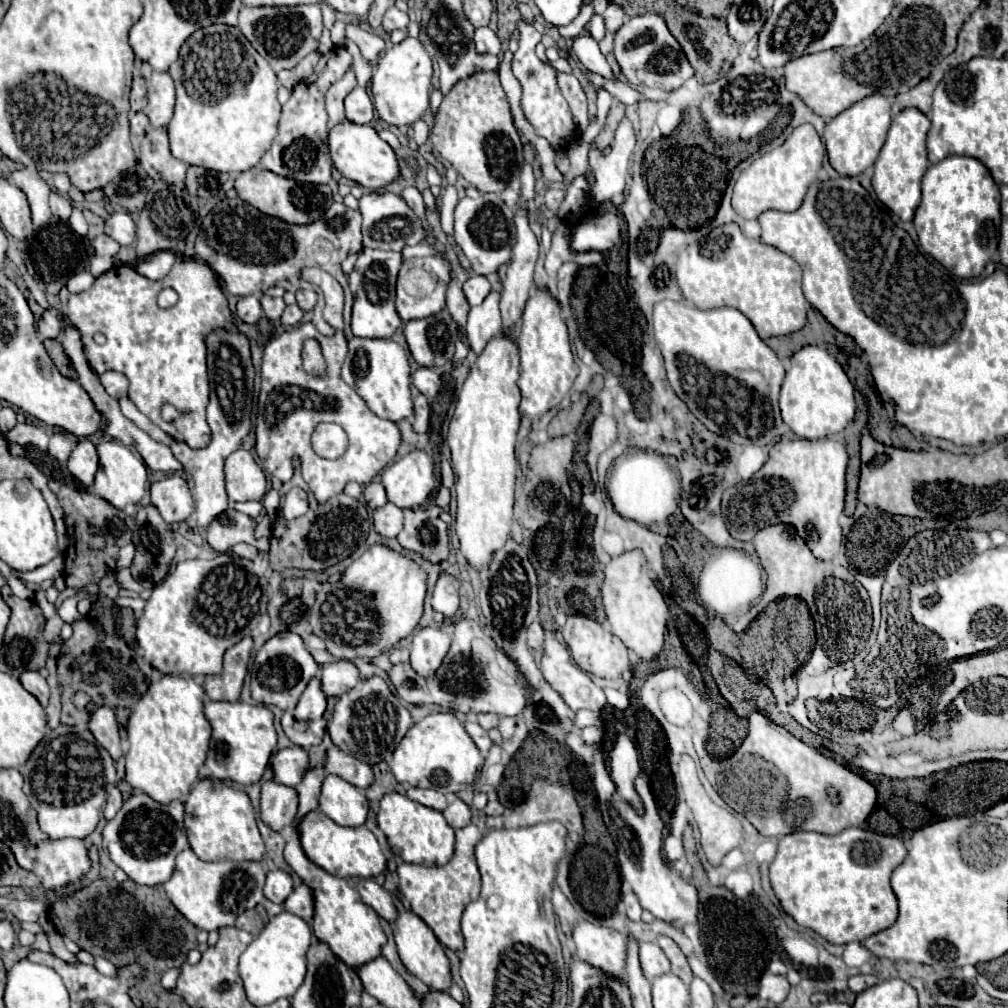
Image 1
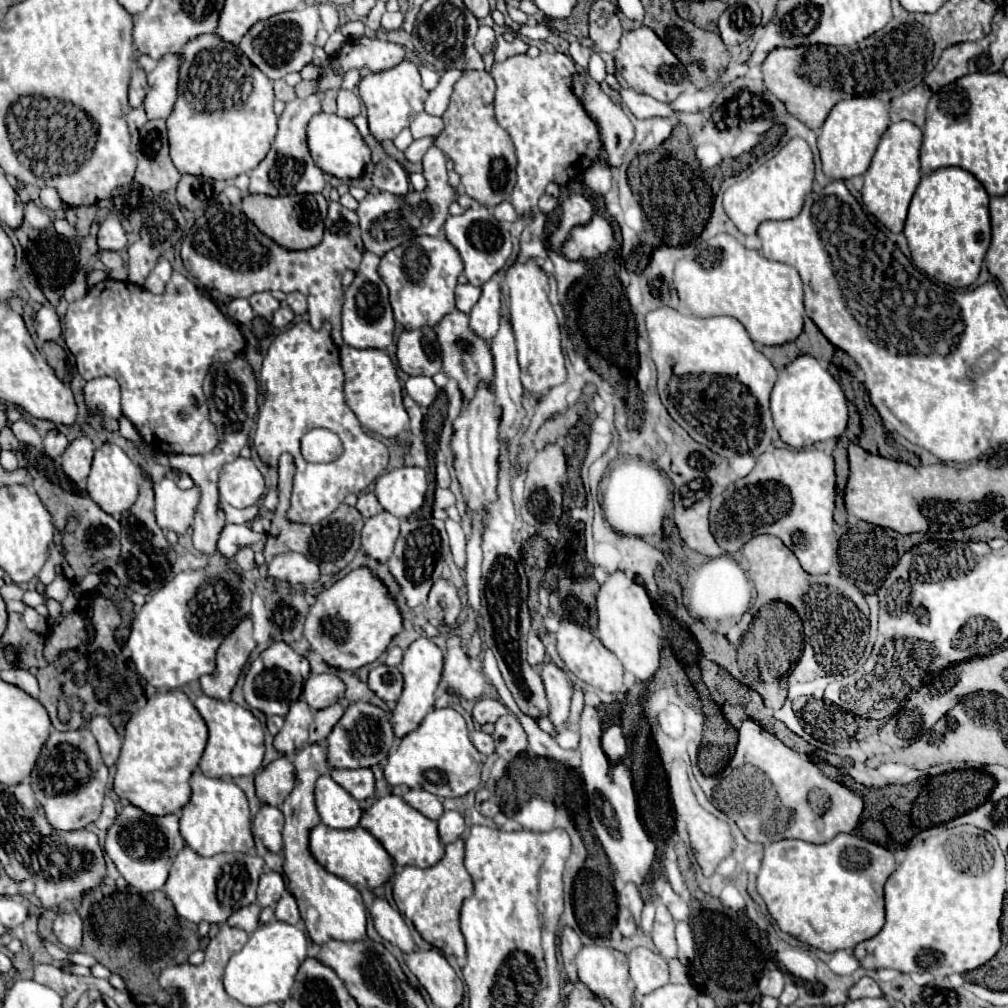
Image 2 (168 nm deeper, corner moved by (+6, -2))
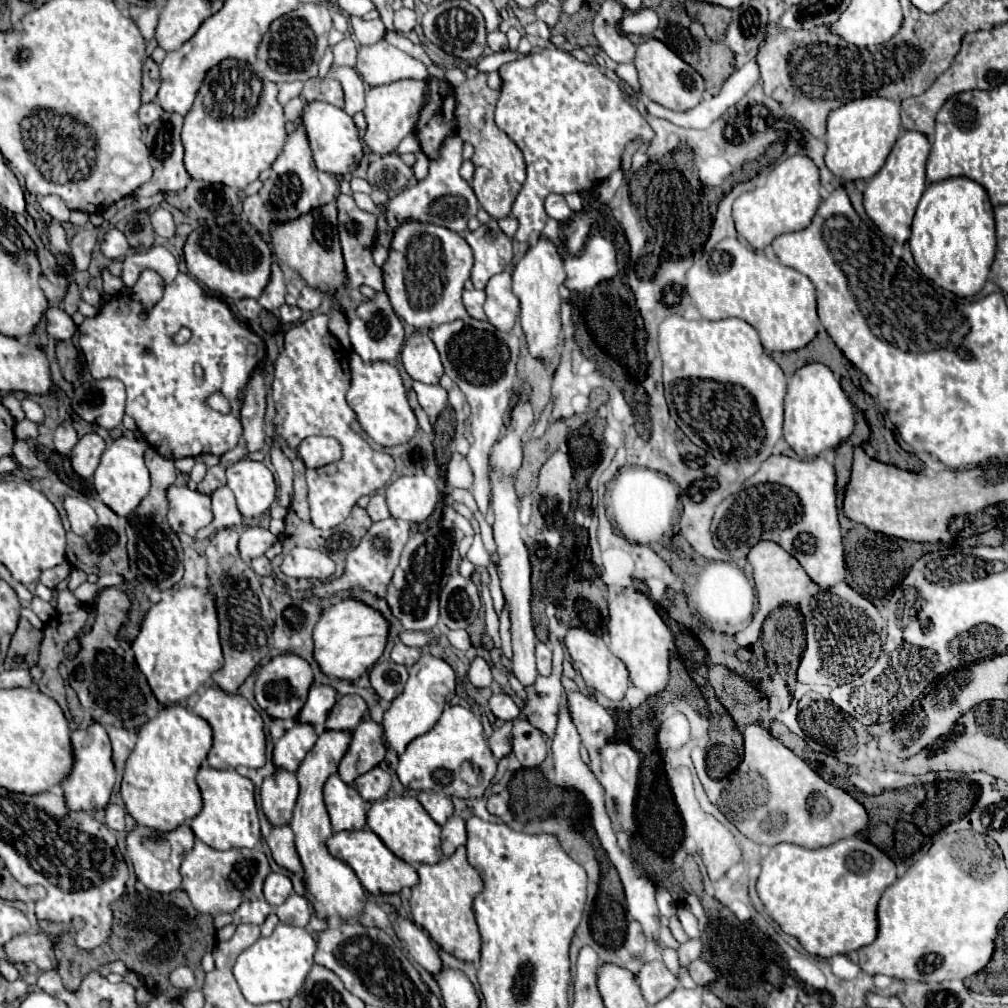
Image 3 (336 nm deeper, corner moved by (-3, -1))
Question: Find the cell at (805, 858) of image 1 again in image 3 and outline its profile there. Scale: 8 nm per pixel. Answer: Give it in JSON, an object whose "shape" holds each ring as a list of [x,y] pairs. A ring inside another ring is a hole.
{"shape":[[[847,837],[829,847],[821,849],[807,849],[793,843],[779,843],[769,849],[767,857],[761,863],[761,875],[757,879],[757,893],[773,917],[775,923],[783,929],[783,933],[793,935],[799,943],[817,957],[833,957],[837,953],[851,953],[875,941],[879,931],[877,921],[877,905],[883,891],[897,879],[895,863],[879,851],[873,843]]]}

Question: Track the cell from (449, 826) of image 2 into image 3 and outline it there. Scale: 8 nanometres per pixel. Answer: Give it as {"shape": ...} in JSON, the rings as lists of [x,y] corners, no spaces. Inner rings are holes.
{"shape":[[[453,815],[451,819],[447,819],[447,823],[443,825],[441,841],[443,841],[443,855],[445,857],[453,855],[459,845],[465,845],[467,843],[465,821],[461,817],[457,817],[457,815]]]}

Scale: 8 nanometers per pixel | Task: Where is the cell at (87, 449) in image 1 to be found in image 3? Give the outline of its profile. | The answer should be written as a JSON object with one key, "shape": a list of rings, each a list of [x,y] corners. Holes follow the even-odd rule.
{"shape":[[[87,433],[79,439],[79,443],[71,451],[71,465],[77,475],[83,479],[91,479],[95,473],[101,453],[105,449],[105,439],[99,437],[97,433]]]}

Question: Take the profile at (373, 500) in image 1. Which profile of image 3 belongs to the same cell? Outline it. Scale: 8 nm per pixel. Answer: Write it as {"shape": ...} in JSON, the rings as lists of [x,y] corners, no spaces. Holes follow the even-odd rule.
{"shape":[[[375,493],[371,495],[371,501],[367,505],[367,513],[373,521],[379,521],[379,519],[387,519],[389,517],[389,509],[387,509],[387,503],[385,503],[385,495],[383,493]]]}

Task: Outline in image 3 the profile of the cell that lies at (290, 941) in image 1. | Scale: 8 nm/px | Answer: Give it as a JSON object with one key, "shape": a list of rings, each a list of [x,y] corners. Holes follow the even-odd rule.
{"shape":[[[279,923],[269,937],[261,937],[255,945],[237,957],[233,973],[243,997],[253,1005],[293,999],[305,983],[309,969],[313,967],[315,947],[315,939],[303,927]]]}

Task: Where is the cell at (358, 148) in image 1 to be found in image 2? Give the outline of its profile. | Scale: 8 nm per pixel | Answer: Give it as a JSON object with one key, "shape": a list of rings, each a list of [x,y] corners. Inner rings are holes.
{"shape":[[[318,112],[308,122],[306,134],[308,134],[308,148],[312,154],[312,160],[322,172],[332,174],[344,182],[362,176],[364,166],[370,162],[370,148],[364,144],[362,136],[360,136],[358,128],[352,124],[352,120],[340,118],[336,114]]]}

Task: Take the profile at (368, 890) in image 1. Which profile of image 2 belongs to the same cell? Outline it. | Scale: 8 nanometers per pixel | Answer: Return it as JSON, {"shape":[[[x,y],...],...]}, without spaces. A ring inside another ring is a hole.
{"shape":[[[376,898],[368,910],[370,910],[370,914],[372,914],[376,932],[378,932],[384,940],[388,940],[392,946],[398,946],[404,954],[416,950],[416,944],[414,944],[414,940],[412,940],[412,936],[410,936],[410,930],[408,930],[408,926],[406,926],[404,918],[402,918],[400,912],[394,910],[386,900]]]}

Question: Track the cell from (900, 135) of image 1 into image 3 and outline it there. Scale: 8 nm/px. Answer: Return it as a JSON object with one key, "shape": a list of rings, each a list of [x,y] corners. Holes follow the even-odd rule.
{"shape":[[[903,131],[899,139],[895,141],[885,165],[877,171],[877,175],[871,177],[865,193],[863,193],[863,205],[867,215],[873,219],[873,223],[885,233],[895,237],[897,241],[907,241],[911,235],[911,221],[915,215],[915,207],[927,187],[927,175],[925,175],[925,163],[931,151],[929,139],[919,131]]]}

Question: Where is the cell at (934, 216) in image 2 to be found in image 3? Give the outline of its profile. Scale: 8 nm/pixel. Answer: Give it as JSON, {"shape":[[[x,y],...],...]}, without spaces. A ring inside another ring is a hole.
{"shape":[[[969,177],[929,183],[913,219],[909,247],[925,277],[959,297],[973,297],[985,285],[995,257],[995,221],[987,191]]]}

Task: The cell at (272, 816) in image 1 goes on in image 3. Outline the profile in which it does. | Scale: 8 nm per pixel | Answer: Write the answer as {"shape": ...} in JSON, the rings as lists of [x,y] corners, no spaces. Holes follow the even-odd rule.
{"shape":[[[289,825],[273,827],[271,833],[269,833],[269,837],[265,841],[267,841],[267,845],[271,849],[271,855],[273,855],[273,859],[275,859],[275,863],[279,867],[295,871],[295,873],[299,873],[303,877],[303,867],[301,867],[297,851],[295,851],[293,833],[291,833]]]}

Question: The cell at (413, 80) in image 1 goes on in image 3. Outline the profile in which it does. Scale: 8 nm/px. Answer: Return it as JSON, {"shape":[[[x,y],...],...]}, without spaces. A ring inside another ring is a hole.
{"shape":[[[401,79],[389,85],[379,85],[379,87],[371,87],[365,99],[365,119],[367,119],[367,131],[365,131],[365,143],[369,145],[369,149],[373,153],[379,155],[387,155],[391,151],[397,149],[397,145],[401,143],[403,137],[407,137],[409,133],[415,131],[417,119],[421,109],[427,105],[427,91],[429,91],[429,83],[425,79],[415,81],[415,79]]]}

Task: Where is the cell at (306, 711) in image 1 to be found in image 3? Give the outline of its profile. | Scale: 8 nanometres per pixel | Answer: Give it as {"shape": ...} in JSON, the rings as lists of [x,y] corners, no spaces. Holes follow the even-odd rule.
{"shape":[[[295,723],[277,743],[273,749],[273,763],[279,769],[297,771],[299,763],[307,755],[307,751],[317,741],[317,731],[313,725],[307,723]]]}

